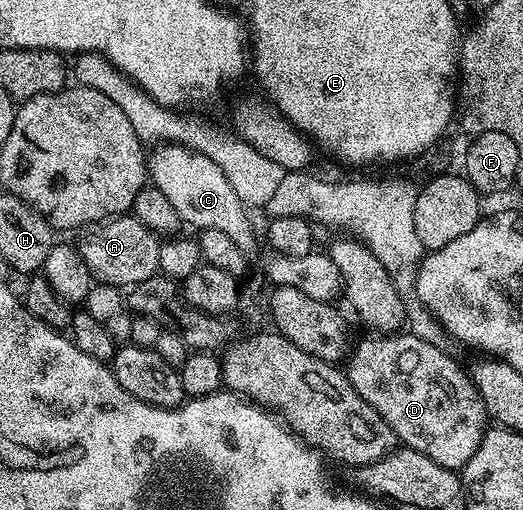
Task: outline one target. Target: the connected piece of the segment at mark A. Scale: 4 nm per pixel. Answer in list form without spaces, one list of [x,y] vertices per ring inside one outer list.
[[[131,216],[105,218],[103,222],[93,222],[79,231],[78,249],[86,268],[90,268],[97,283],[131,288],[150,280],[160,269],[161,239],[155,230],[146,228],[138,219]]]

